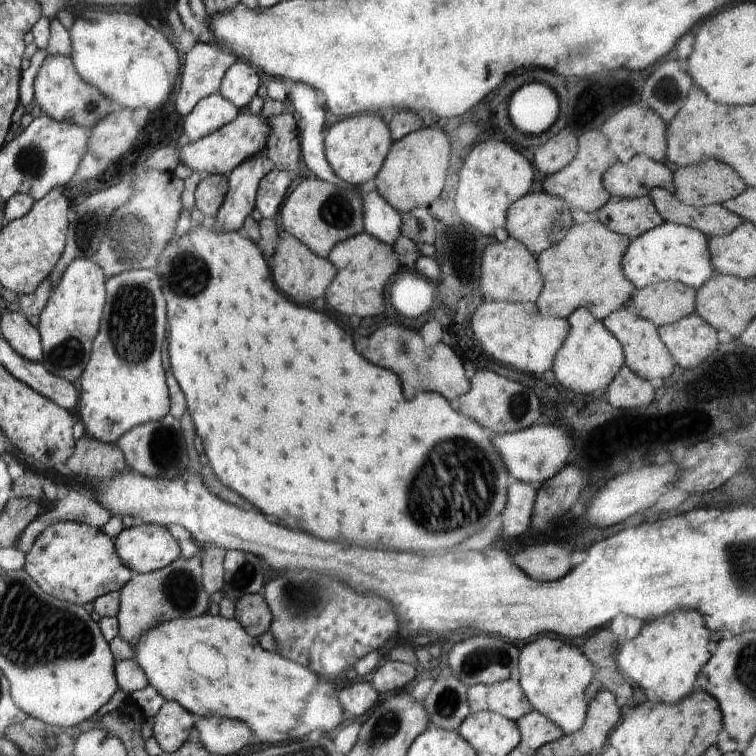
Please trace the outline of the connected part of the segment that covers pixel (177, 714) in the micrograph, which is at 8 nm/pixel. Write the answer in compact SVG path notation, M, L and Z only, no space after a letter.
M164 701L155 715L153 736L164 753L173 753L182 748L194 729L198 718L178 702Z

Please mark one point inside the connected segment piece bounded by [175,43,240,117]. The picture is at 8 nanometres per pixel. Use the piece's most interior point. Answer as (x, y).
(205, 65)

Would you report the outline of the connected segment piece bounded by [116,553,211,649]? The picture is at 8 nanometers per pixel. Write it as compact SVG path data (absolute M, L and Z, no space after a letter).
M202 554L190 558L178 557L174 562L160 570L138 573L119 590L120 612L117 614L119 635L132 649L136 648L148 628L170 622L174 618L192 618L203 615L209 610L209 594L202 584Z

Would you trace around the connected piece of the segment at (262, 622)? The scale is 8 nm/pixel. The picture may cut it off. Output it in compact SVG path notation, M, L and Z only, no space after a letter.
M250 593L242 595L235 602L235 619L248 630L252 636L262 636L268 631L272 614L262 593Z

